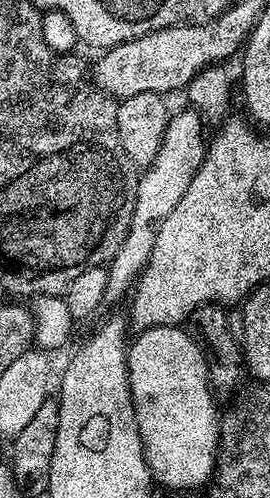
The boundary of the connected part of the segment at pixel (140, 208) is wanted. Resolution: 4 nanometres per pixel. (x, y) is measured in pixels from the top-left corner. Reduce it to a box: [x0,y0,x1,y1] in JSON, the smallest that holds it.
[103,108,208,302]

